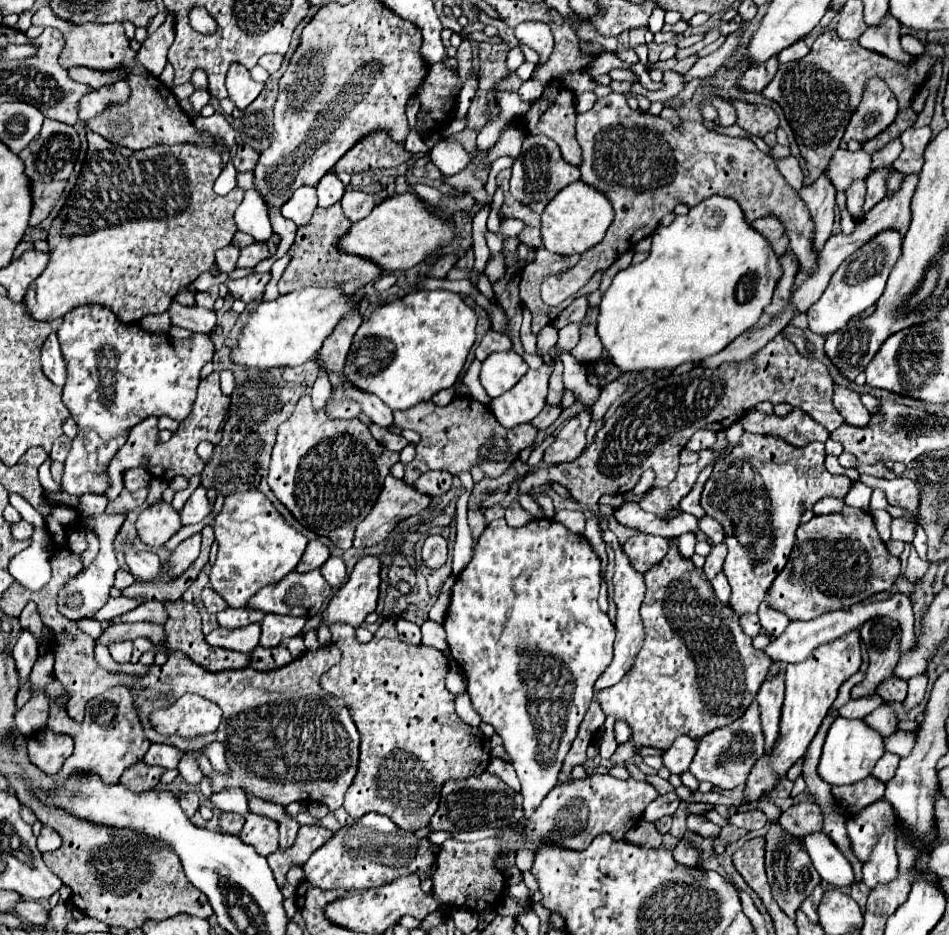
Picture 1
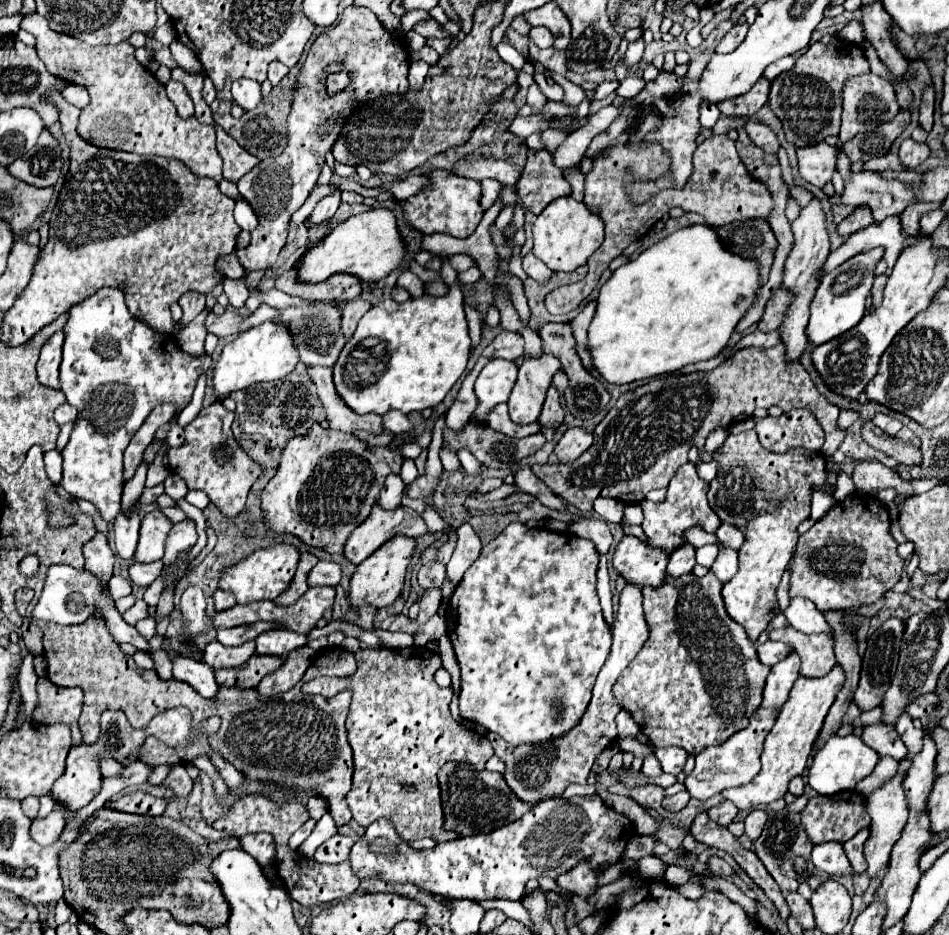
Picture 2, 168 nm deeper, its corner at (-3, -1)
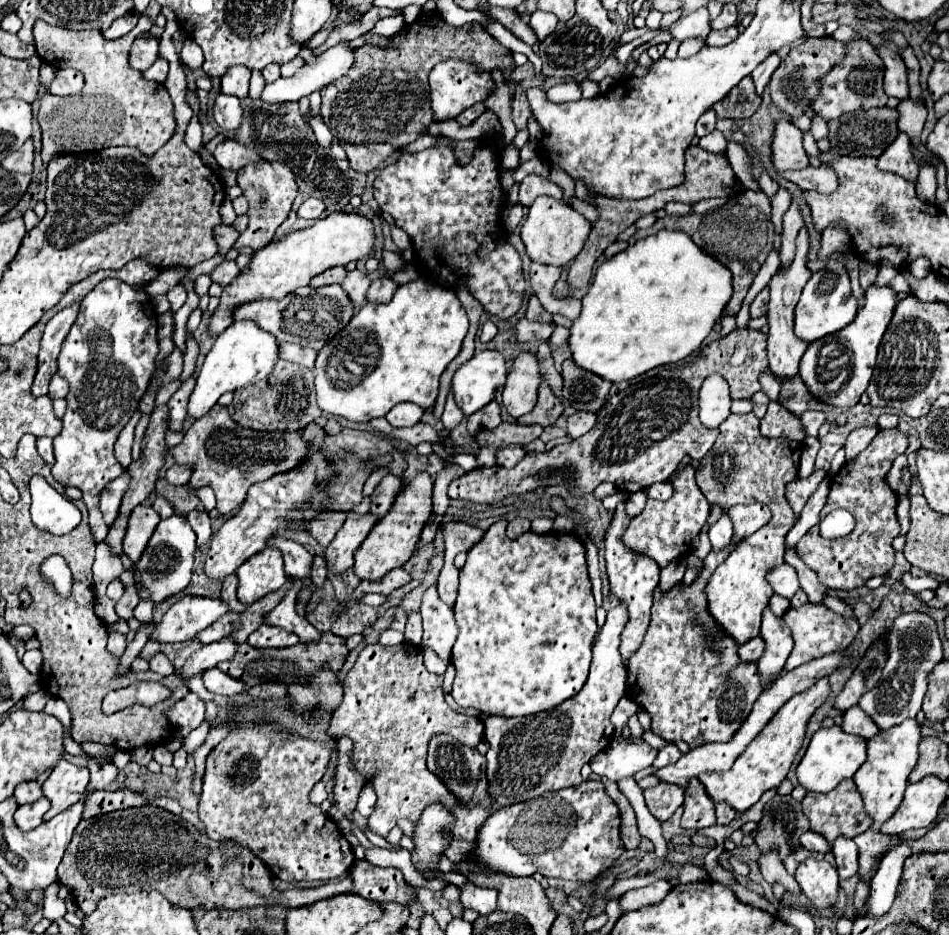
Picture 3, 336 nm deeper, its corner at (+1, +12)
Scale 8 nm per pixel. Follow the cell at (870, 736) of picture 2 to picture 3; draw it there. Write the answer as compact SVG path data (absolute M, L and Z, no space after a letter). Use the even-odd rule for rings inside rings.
M857 705L851 707L849 711L845 711L841 729L847 733L853 733L853 735L861 735L863 739L871 739L879 733L875 723L869 719L869 715L865 715Z

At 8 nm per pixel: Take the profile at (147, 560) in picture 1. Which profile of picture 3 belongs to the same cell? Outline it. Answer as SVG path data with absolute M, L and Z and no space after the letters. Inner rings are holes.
M123 473L119 479L109 483L109 487L105 487L105 491L101 491L99 507L101 507L103 519L107 525L111 525L117 519L119 505L121 505L121 499L123 499L123 493L127 487L129 487L129 475Z

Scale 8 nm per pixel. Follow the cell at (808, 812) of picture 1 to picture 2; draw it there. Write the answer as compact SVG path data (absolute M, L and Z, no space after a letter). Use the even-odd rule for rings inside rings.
M841 792L841 796L815 796L807 802L801 812L803 828L813 844L823 842L847 842L853 838L861 828L871 824L871 818L865 810L865 798L857 792Z

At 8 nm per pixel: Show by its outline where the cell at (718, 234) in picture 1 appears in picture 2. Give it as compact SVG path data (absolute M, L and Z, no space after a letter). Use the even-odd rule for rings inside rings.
M685 226L659 240L637 260L617 268L609 282L603 284L597 298L597 312L589 326L589 350L595 370L609 384L629 384L675 372L699 360L709 360L727 346L737 322L755 304L761 288L763 284L759 280L757 260L725 250L725 244L721 244L721 238L713 226Z

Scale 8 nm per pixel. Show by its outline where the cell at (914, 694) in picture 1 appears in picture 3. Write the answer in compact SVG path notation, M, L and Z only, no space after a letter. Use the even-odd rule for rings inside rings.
M905 719L905 723L901 723L899 727L879 733L867 741L867 761L861 765L861 769L857 769L857 775L853 779L855 779L857 791L863 797L867 813L873 817L871 827L875 827L877 831L883 825L883 821L889 819L897 811L897 807L903 799L903 791L907 787L907 777L917 763L919 739L921 739L921 727L917 725L917 721Z

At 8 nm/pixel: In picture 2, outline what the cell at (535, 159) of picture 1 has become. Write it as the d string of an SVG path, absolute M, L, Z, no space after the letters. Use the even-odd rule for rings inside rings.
M527 148L525 170L515 188L521 204L533 214L541 214L549 202L571 194L571 184L553 164L553 156L547 150L531 148Z

